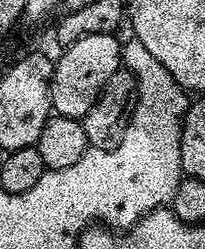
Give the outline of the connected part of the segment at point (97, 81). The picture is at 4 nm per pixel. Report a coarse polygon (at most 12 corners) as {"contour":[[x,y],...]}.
{"contour":[[114,34],[61,49],[50,79],[57,115],[81,118],[122,68]]}

